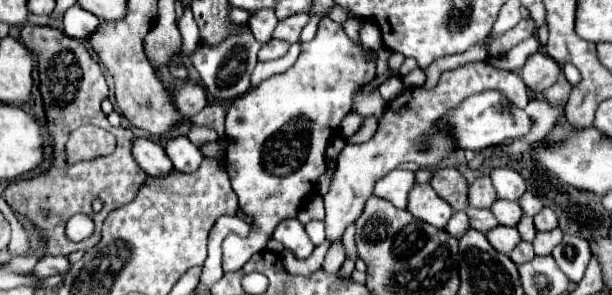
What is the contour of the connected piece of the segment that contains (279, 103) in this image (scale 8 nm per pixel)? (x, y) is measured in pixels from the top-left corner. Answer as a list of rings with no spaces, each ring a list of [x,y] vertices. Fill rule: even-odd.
[[[322,19],[318,24],[316,36],[310,43],[304,43],[304,45],[302,45],[302,51],[300,51],[298,61],[296,61],[288,71],[278,73],[278,75],[272,75],[270,79],[262,81],[258,87],[246,91],[242,97],[234,99],[234,101],[228,105],[228,111],[226,111],[226,137],[228,137],[228,141],[230,141],[230,145],[228,145],[228,157],[226,157],[226,161],[228,161],[228,175],[230,175],[230,181],[232,181],[232,189],[234,189],[234,193],[238,195],[240,209],[244,211],[244,215],[248,215],[248,217],[252,219],[252,223],[250,223],[250,233],[248,233],[248,237],[238,237],[236,233],[230,233],[230,235],[224,239],[224,243],[222,243],[222,251],[224,251],[224,255],[222,255],[222,267],[224,267],[224,271],[240,271],[240,269],[244,267],[244,263],[246,263],[254,253],[266,249],[266,245],[268,245],[268,241],[272,239],[272,233],[274,233],[274,229],[276,229],[276,225],[278,225],[280,221],[298,215],[302,203],[306,203],[306,199],[310,199],[312,191],[316,189],[318,177],[326,171],[326,147],[328,147],[332,135],[336,133],[336,129],[340,127],[340,121],[352,111],[352,93],[354,93],[360,85],[372,81],[374,75],[376,75],[376,53],[374,53],[372,49],[362,47],[360,43],[354,43],[354,41],[344,33],[344,29],[342,29],[340,23],[334,23],[332,19]]]

